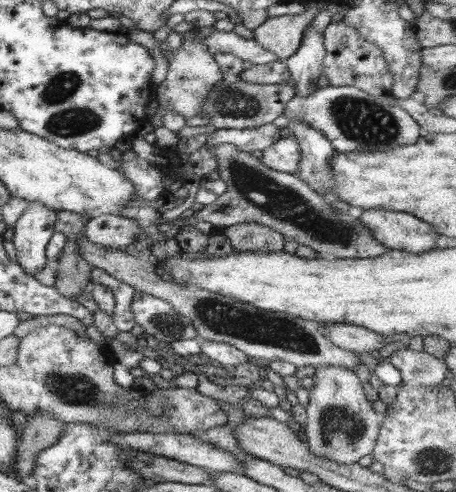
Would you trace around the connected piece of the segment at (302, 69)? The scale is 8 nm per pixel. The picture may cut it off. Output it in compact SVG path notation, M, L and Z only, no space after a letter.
M311 25L303 36L300 48L285 61L292 76L291 87L296 98L306 98L318 90L318 77L322 77L323 60L326 56L323 35Z

